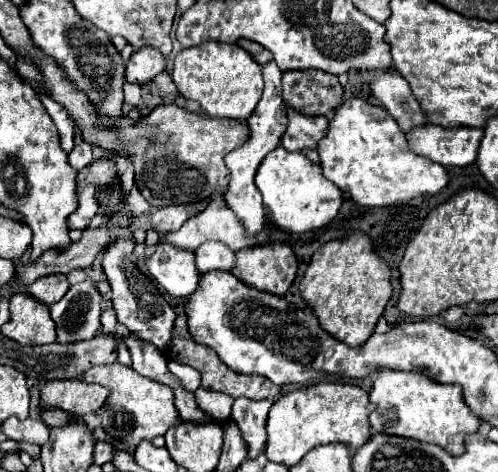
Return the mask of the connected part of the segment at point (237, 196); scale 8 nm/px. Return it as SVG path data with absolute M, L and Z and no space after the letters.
M275 60L263 64L263 80L265 80L265 90L263 90L263 98L259 100L255 112L249 116L249 130L251 130L251 138L249 142L245 142L243 146L235 148L233 152L229 152L225 156L225 164L231 170L231 182L229 182L229 190L225 194L225 202L229 204L229 208L243 220L245 228L249 234L257 234L259 230L263 230L265 224L265 208L261 202L261 192L255 188L253 178L255 172L261 164L261 160L279 146L283 132L287 130L287 112L285 112L285 104L279 92L279 80L281 80L281 70L277 68Z

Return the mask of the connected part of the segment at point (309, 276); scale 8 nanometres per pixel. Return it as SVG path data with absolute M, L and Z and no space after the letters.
M359 230L343 240L323 244L311 258L309 268L299 284L301 298L313 308L321 328L345 342L347 346L363 346L373 334L393 288L387 264L373 250L371 238Z

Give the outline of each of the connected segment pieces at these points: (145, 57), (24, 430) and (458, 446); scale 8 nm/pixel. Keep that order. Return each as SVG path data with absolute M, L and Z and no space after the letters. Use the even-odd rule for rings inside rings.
M145 46L145 48L131 54L127 68L125 68L125 78L127 78L127 82L147 84L163 70L165 70L163 54L157 48Z
M11 416L3 422L1 432L5 432L11 440L31 442L31 444L39 444L39 446L43 446L49 438L49 428L43 422L33 420L33 418L19 420L19 418Z
M379 370L369 400L377 406L371 414L373 432L387 432L419 442L431 442L447 450L451 456L463 454L465 436L475 434L481 426L481 420L467 412L459 384L439 384L427 376L421 376L419 372Z

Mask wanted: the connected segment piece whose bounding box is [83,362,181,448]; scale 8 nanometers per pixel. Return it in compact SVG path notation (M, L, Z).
M119 362L109 366L95 366L85 372L83 380L107 386L111 390L105 406L97 410L97 416L101 418L105 432L115 440L123 442L125 446L135 448L141 440L153 440L155 436L165 436L165 432L171 426L181 422L181 416L173 404L171 388L139 376L133 368L125 368Z

